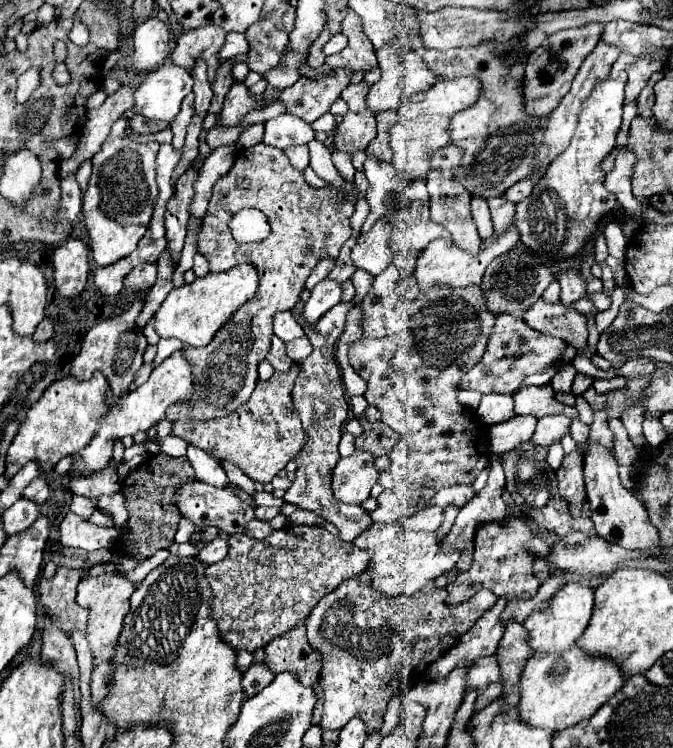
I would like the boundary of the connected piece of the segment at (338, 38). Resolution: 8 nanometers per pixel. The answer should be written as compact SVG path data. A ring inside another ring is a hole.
M334 35L326 45L324 45L324 53L326 55L334 55L334 53L338 53L338 51L342 51L344 47L346 47L346 37L344 35Z

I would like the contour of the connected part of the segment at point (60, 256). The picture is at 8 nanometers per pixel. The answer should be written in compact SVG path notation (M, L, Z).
M68 237L54 247L50 263L54 267L56 291L64 297L76 297L84 291L90 277L90 245L80 237Z

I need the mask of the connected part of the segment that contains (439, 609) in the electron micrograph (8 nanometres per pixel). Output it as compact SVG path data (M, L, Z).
M372 567L352 579L342 581L336 591L320 599L320 603L314 607L314 613L306 619L308 641L320 651L324 663L320 671L320 681L324 687L324 715L320 721L322 729L342 729L354 715L360 715L368 723L370 731L380 729L386 705L400 685L402 669L418 669L420 661L432 665L456 643L458 637L462 637L476 623L484 611L488 611L498 601L498 597L488 589L478 591L474 597L460 605L446 603L446 589L422 589L408 597L386 597L372 587L370 575Z

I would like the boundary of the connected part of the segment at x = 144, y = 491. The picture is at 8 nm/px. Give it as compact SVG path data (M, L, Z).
M158 453L152 459L146 459L140 469L136 469L134 473L130 473L124 479L124 497L126 497L126 509L128 509L128 527L134 535L134 539L138 539L140 543L136 543L136 549L132 549L132 553L136 557L152 557L158 549L170 547L174 543L174 535L178 529L178 517L180 511L174 505L174 495L176 491L194 481L194 469L188 463L186 457L170 457L166 453Z

